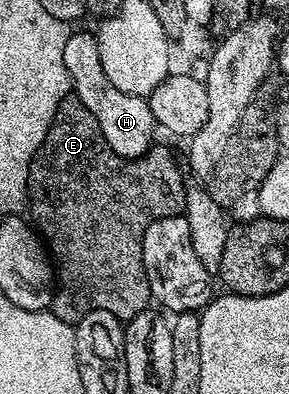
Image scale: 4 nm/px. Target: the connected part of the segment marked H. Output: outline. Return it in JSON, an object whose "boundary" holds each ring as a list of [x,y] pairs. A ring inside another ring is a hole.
{"boundary":[[[71,31],[68,42],[64,42],[64,66],[72,81],[73,95],[78,96],[80,102],[88,106],[88,110],[92,110],[92,118],[96,118],[111,150],[124,158],[144,155],[156,140],[156,125],[150,101],[140,96],[124,94],[124,90],[116,90],[116,86],[108,82],[108,74],[104,74],[104,66],[100,66],[98,37],[93,31]]]}

